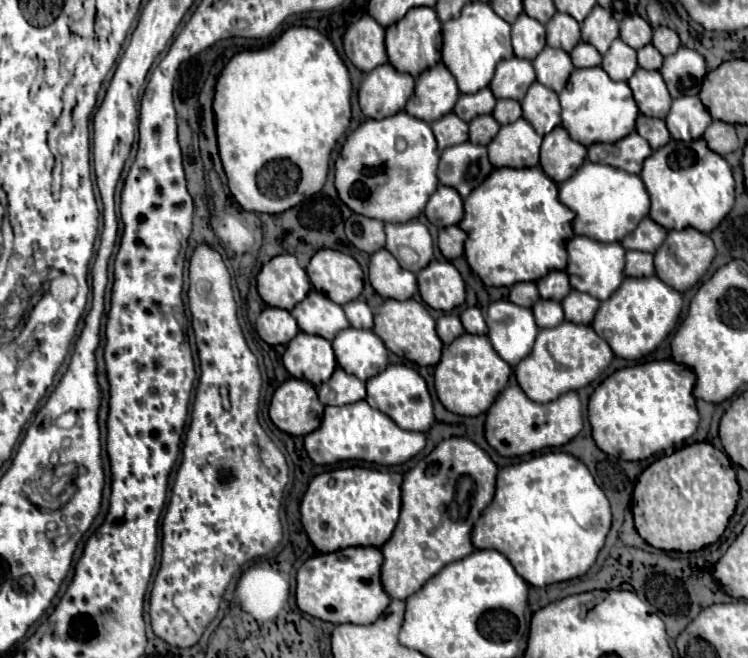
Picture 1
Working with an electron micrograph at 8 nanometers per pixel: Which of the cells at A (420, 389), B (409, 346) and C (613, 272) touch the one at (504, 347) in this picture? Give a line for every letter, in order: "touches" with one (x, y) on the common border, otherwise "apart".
A: apart
B: apart
C: apart

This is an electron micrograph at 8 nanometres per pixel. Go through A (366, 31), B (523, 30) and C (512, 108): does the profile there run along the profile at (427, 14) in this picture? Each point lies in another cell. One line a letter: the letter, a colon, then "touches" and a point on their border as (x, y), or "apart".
A: touches (385, 45)
B: apart
C: apart

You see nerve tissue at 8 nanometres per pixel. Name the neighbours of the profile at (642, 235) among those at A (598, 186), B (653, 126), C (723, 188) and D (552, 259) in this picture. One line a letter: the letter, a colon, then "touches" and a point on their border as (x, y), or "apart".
A: touches (631, 231)
B: apart
C: touches (658, 223)
D: apart

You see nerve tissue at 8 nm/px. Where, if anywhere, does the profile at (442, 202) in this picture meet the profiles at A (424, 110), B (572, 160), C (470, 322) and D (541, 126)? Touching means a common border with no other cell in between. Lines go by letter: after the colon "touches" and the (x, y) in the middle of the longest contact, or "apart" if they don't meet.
A: apart
B: apart
C: apart
D: apart

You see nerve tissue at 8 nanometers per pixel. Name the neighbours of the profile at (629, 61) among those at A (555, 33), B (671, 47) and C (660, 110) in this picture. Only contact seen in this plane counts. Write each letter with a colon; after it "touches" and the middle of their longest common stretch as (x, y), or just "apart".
A: apart
B: apart
C: touches (633, 73)

